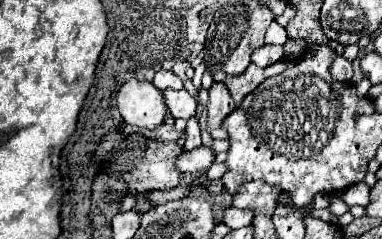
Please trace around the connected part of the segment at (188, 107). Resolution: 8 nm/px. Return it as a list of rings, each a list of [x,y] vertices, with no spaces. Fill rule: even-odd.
[[[166,89],[164,91],[164,99],[166,99],[166,105],[170,107],[170,115],[174,119],[182,117],[182,119],[190,119],[196,115],[196,99],[186,91],[186,89],[180,89],[180,91],[174,91],[174,89]]]

